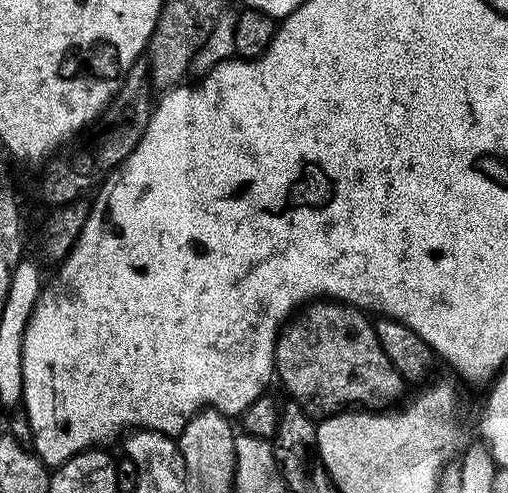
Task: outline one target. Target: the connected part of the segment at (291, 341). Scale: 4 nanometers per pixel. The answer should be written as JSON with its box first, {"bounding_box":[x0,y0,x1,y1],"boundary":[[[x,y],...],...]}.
{"bounding_box":[274,299,404,419],"boundary":[[[319,299],[311,301],[305,307],[299,308],[295,316],[291,317],[282,327],[282,332],[278,334],[278,342],[274,348],[274,371],[277,380],[282,380],[282,385],[287,389],[289,400],[295,401],[306,412],[309,417],[315,419],[325,419],[334,416],[335,413],[341,413],[347,407],[361,407],[366,411],[382,411],[393,401],[401,402],[402,388],[404,382],[402,376],[396,371],[396,367],[392,367],[392,359],[388,359],[388,355],[384,355],[384,347],[380,347],[380,339],[376,339],[376,331],[372,324],[371,318],[363,310],[356,308],[354,305],[348,305],[345,301],[336,301],[333,299]]]}

